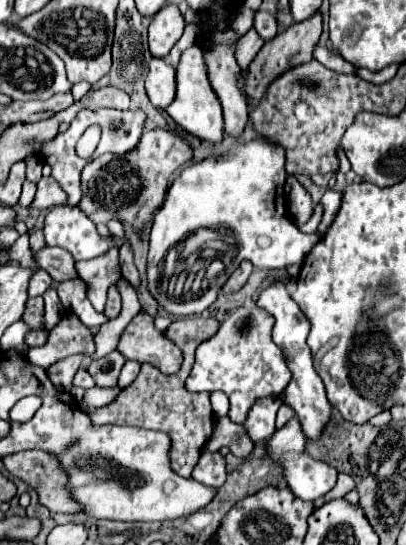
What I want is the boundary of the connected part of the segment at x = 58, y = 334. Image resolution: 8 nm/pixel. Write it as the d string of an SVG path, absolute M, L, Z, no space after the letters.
M63 315L63 319L49 331L49 339L43 347L29 349L27 359L41 369L51 367L57 359L65 359L75 353L91 355L95 351L91 331L77 319L77 315Z

